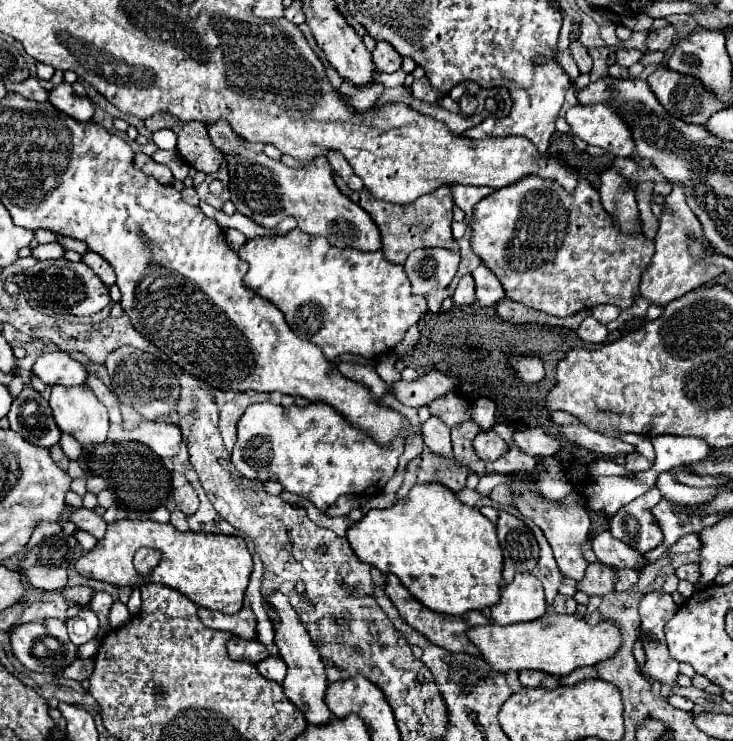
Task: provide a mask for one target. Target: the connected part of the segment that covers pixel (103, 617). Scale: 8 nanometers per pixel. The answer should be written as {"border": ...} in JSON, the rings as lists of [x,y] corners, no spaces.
{"border":[[[105,591],[95,593],[91,603],[89,603],[89,609],[95,611],[97,617],[99,617],[99,637],[103,637],[105,633],[111,631],[111,625],[109,625],[109,609],[111,609],[111,605],[113,605],[113,599]]]}

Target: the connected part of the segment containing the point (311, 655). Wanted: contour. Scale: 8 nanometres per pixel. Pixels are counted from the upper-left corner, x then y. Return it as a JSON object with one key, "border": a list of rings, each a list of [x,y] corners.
{"border":[[[273,591],[267,599],[269,607],[275,613],[275,645],[279,649],[281,659],[287,663],[287,677],[283,681],[283,689],[289,701],[293,701],[305,715],[309,725],[323,725],[327,723],[333,715],[329,713],[329,707],[325,705],[323,697],[325,697],[325,689],[327,689],[327,679],[325,679],[325,667],[323,661],[317,653],[317,647],[311,643],[311,637],[305,629],[305,625],[299,621],[299,615],[295,613],[295,609],[291,607],[291,603],[287,601],[287,595]]]}

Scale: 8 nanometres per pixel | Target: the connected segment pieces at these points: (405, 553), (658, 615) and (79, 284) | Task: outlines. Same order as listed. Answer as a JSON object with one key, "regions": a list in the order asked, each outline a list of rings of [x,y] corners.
{"regions":[[[[415,485],[409,495],[395,505],[387,509],[371,509],[361,521],[347,529],[347,541],[363,563],[377,567],[383,575],[395,575],[417,601],[423,601],[423,605],[435,613],[463,615],[467,611],[481,611],[499,601],[503,555],[497,541],[497,529],[479,513],[479,509],[463,505],[445,485]]],[[[663,589],[645,593],[639,601],[639,615],[641,615],[639,639],[647,653],[645,673],[655,683],[675,685],[675,679],[679,675],[679,663],[671,659],[663,633],[665,623],[675,615],[675,611],[677,605],[673,603],[671,595],[665,593]]],[[[65,257],[35,263],[25,273],[25,291],[37,305],[65,315],[91,315],[111,303],[109,289],[101,283],[101,279],[83,261],[71,263]]]]}

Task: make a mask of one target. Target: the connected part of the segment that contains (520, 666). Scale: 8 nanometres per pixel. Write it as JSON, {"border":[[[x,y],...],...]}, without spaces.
{"border":[[[545,613],[543,617],[539,617],[539,621],[529,621],[527,625],[501,627],[501,625],[491,623],[491,625],[475,627],[469,631],[469,639],[481,649],[481,657],[491,665],[493,671],[505,673],[509,669],[513,669],[513,671],[531,669],[531,671],[541,671],[541,673],[553,675],[553,677],[565,677],[579,667],[597,665],[599,661],[611,659],[621,645],[619,627],[613,621],[599,621],[597,625],[589,625],[585,619],[579,619],[577,615],[557,615],[557,613]]]}

